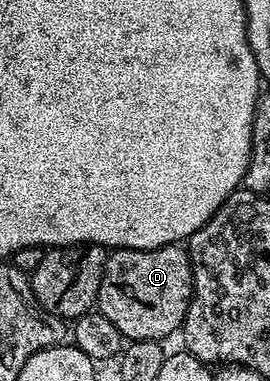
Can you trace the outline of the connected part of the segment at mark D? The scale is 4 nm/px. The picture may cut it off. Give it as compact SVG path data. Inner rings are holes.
M180 244L158 249L114 249L105 258L96 308L129 341L161 341L185 324L193 298L193 262Z

